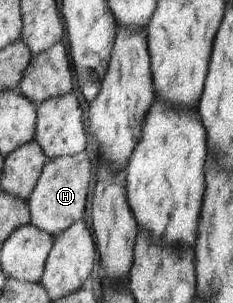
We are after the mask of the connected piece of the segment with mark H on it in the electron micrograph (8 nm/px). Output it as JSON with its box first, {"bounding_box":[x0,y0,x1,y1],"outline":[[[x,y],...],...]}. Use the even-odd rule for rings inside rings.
{"bounding_box":[28,152,92,237],"outline":[[[82,152],[49,161],[45,165],[37,188],[28,201],[32,224],[56,237],[72,228],[74,224],[82,222],[86,213],[88,195],[90,195],[88,193],[90,183],[92,183],[92,163],[88,153]]]}

